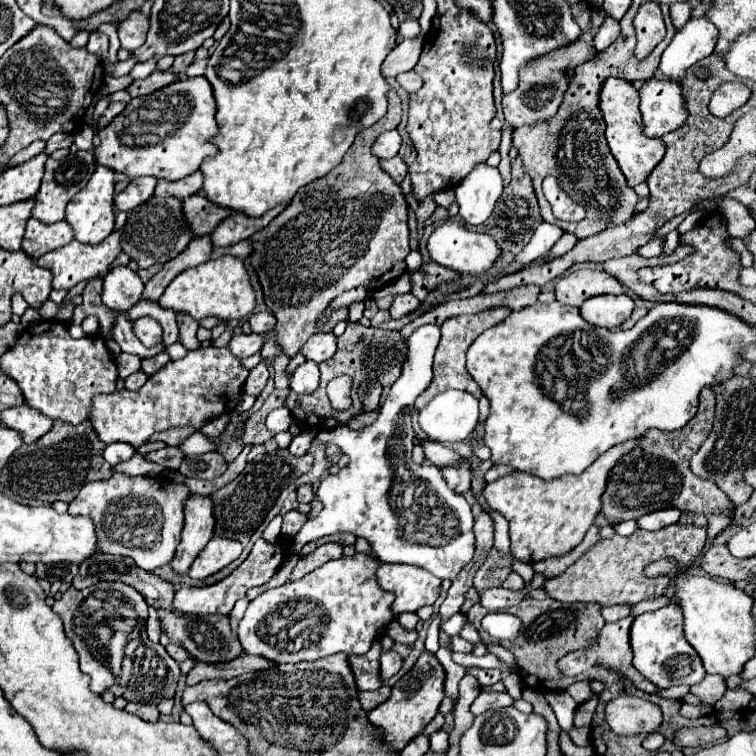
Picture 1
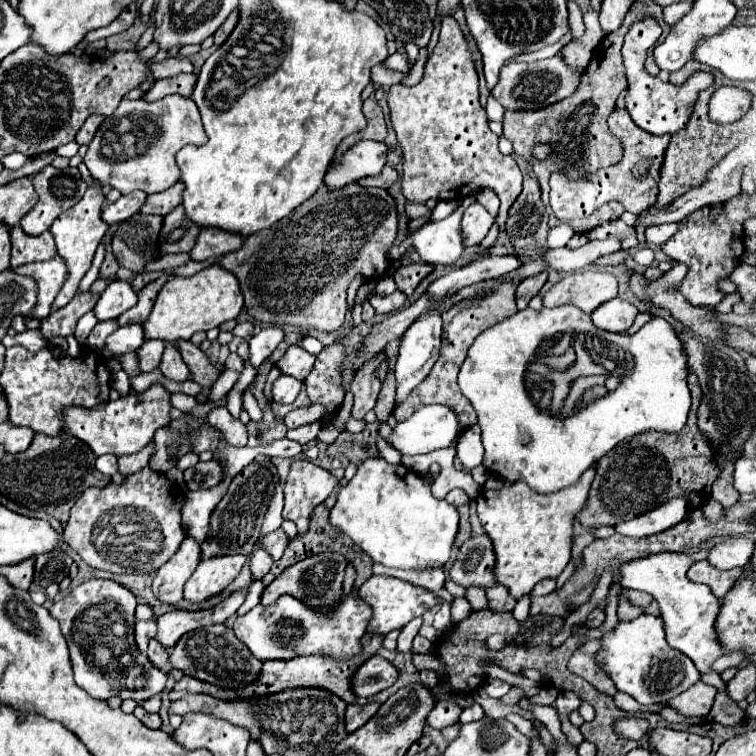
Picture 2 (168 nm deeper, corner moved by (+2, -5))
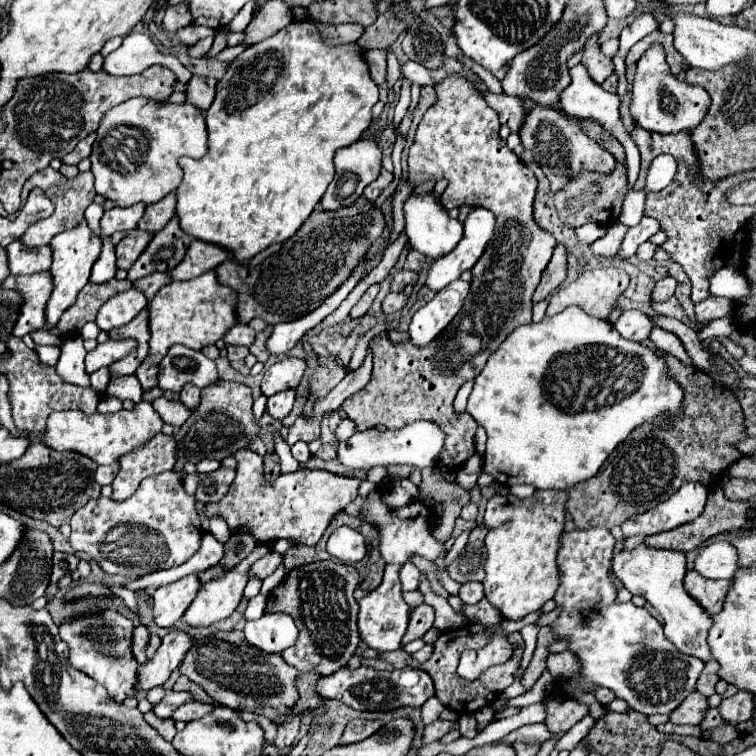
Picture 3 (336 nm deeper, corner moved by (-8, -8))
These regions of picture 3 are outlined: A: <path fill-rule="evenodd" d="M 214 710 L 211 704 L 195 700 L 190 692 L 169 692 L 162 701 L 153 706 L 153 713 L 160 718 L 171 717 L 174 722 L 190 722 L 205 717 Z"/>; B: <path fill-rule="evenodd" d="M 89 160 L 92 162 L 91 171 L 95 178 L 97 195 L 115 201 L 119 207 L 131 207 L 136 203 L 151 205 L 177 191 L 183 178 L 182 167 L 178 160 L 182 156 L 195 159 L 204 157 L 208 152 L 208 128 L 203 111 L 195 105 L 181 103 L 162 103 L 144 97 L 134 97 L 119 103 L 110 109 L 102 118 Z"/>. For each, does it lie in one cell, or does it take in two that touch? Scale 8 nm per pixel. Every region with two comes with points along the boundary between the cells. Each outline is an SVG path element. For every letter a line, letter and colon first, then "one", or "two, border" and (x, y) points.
A: two, border (194, 700), (180, 704), (171, 716)
B: one

